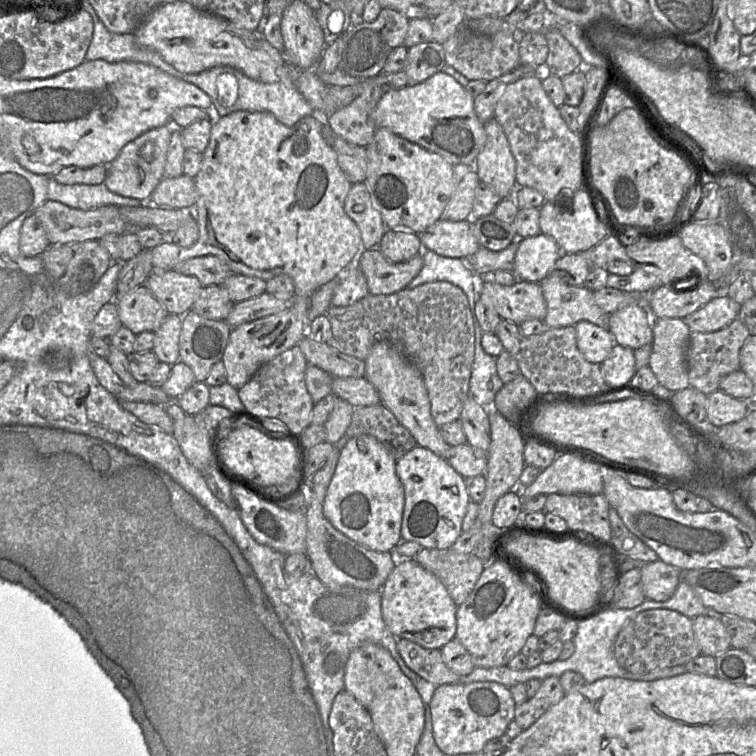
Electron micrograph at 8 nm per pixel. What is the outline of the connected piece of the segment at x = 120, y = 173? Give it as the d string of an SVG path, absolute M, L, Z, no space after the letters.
M168 123L150 129L127 143L108 165L104 181L106 187L115 194L147 202L152 192L165 177L167 151L174 128L172 123Z

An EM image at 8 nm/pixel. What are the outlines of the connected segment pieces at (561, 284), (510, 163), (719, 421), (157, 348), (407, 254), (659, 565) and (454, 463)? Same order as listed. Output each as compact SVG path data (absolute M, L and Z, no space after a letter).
M548 275L539 284L547 306L543 319L547 328L574 326L585 320L608 329L610 314L595 304L590 289L568 285L556 275Z
M494 119L484 123L486 142L474 166L478 179L490 186L502 199L516 189L515 158L501 125Z
M721 390L707 396L707 421L721 427L742 420L749 413L744 400L734 398Z
M168 314L157 331L154 332L152 352L159 362L174 365L179 361L179 338L182 316Z
M386 229L379 250L390 262L400 263L419 254L420 245L418 234L412 231Z
M661 560L641 565L642 589L646 599L664 602L672 597L681 581L681 571Z
M467 442L449 446L440 457L443 457L463 477L484 475L486 478L486 455Z

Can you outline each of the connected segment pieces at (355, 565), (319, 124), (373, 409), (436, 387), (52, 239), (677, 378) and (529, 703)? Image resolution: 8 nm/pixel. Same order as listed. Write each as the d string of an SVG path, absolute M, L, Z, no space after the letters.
M328 487L307 489L306 555L312 572L329 587L351 586L362 590L379 591L395 567L390 552L377 552L353 541L337 530L324 516L323 501Z
M238 110L215 117L201 169L193 178L198 192L193 207L198 240L190 247L179 247L166 239L150 250L153 271L173 270L188 259L213 255L223 260L234 274L254 276L264 281L280 274L292 278L294 299L290 308L231 329L222 362L227 373L226 383L235 389L244 386L261 365L294 347L307 335L310 295L318 287L342 275L360 248L360 230L344 209L352 183L339 166L335 150L323 136L324 125L318 114L304 117L292 127L280 123L269 112Z
M383 403L354 407L351 423L340 441L341 446L360 434L375 437L396 460L417 446L412 434Z
M435 281L390 295L368 294L349 306L330 306L325 314L332 330L326 344L365 361L375 342L389 342L421 372L437 426L459 419L469 396L475 350L469 302L459 287L446 281Z
M47 200L33 213L45 229L50 245L74 242L99 241L107 234L121 235L130 229L122 218L117 206L103 205L92 210L71 208L60 202Z
M680 318L657 319L648 366L659 384L677 392L689 387L687 350L691 330Z
M546 677L541 680L539 690L532 698L527 699L520 705L516 705L514 721L522 730L526 730L550 707L557 704L565 694L566 692L561 685L560 677Z

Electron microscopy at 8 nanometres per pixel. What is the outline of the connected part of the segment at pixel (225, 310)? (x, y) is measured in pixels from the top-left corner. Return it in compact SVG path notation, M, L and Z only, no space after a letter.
M212 285L202 288L190 311L210 320L225 321L234 304L225 288Z

